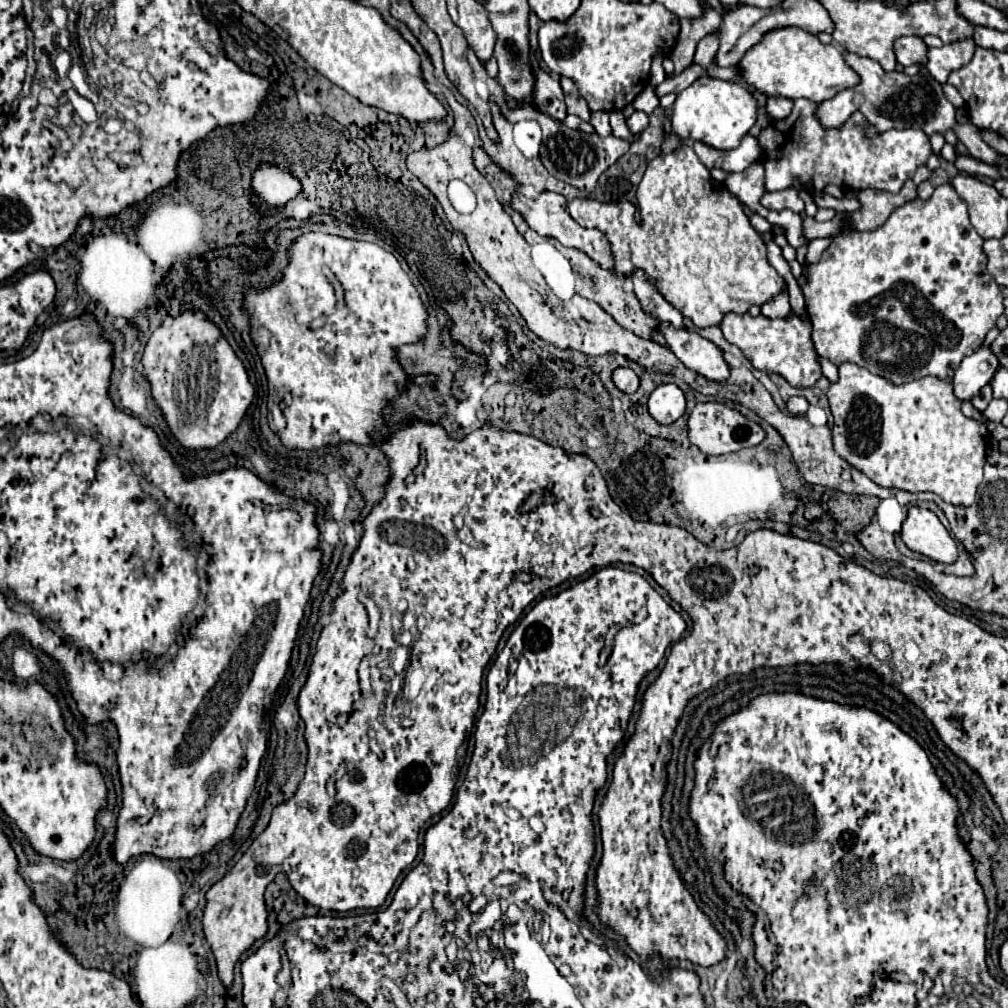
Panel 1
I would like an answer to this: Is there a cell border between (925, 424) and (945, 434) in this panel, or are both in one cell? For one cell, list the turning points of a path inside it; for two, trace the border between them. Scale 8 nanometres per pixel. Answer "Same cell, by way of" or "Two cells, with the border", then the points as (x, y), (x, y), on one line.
Same cell, by way of (933, 437)

